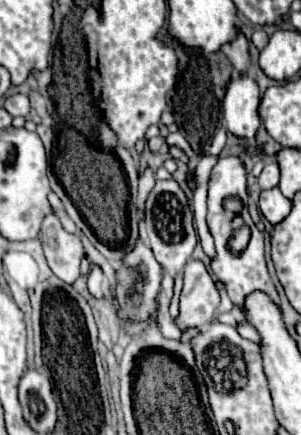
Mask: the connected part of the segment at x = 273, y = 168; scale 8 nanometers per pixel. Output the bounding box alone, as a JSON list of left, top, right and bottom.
[258,163,280,189]

